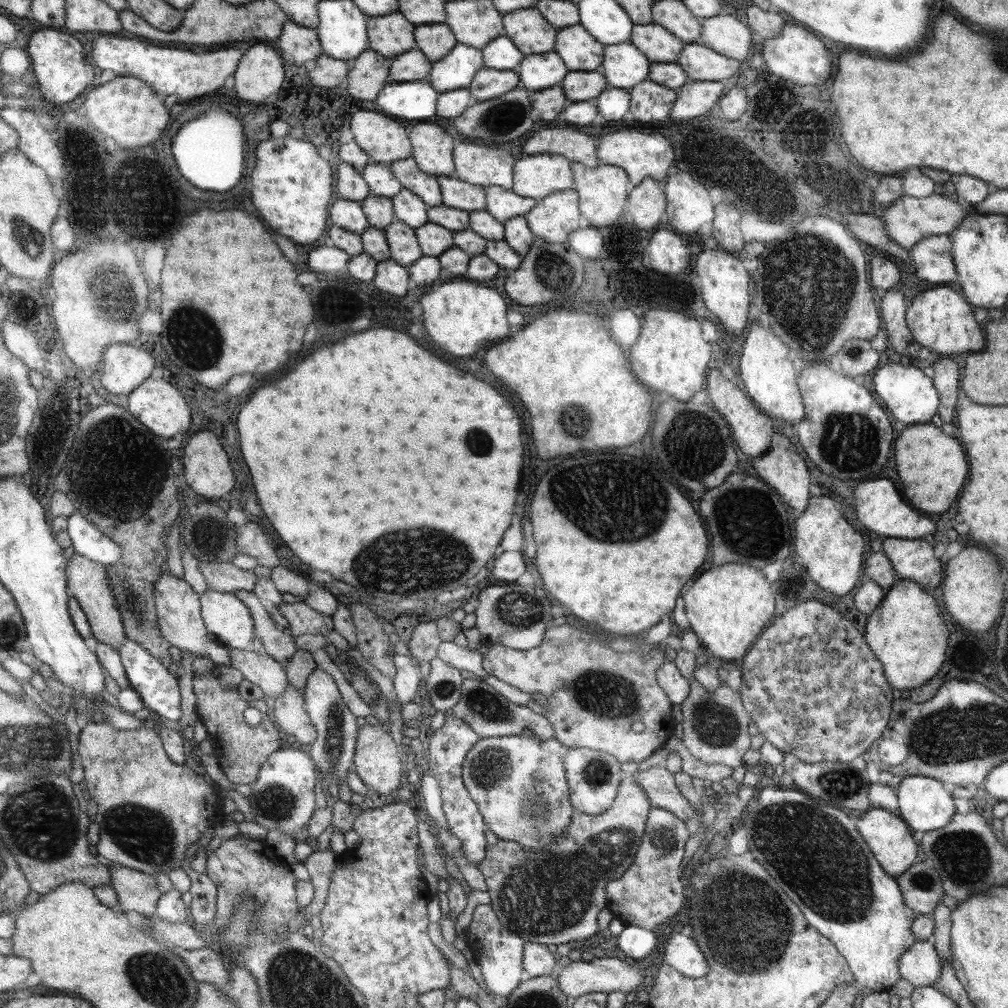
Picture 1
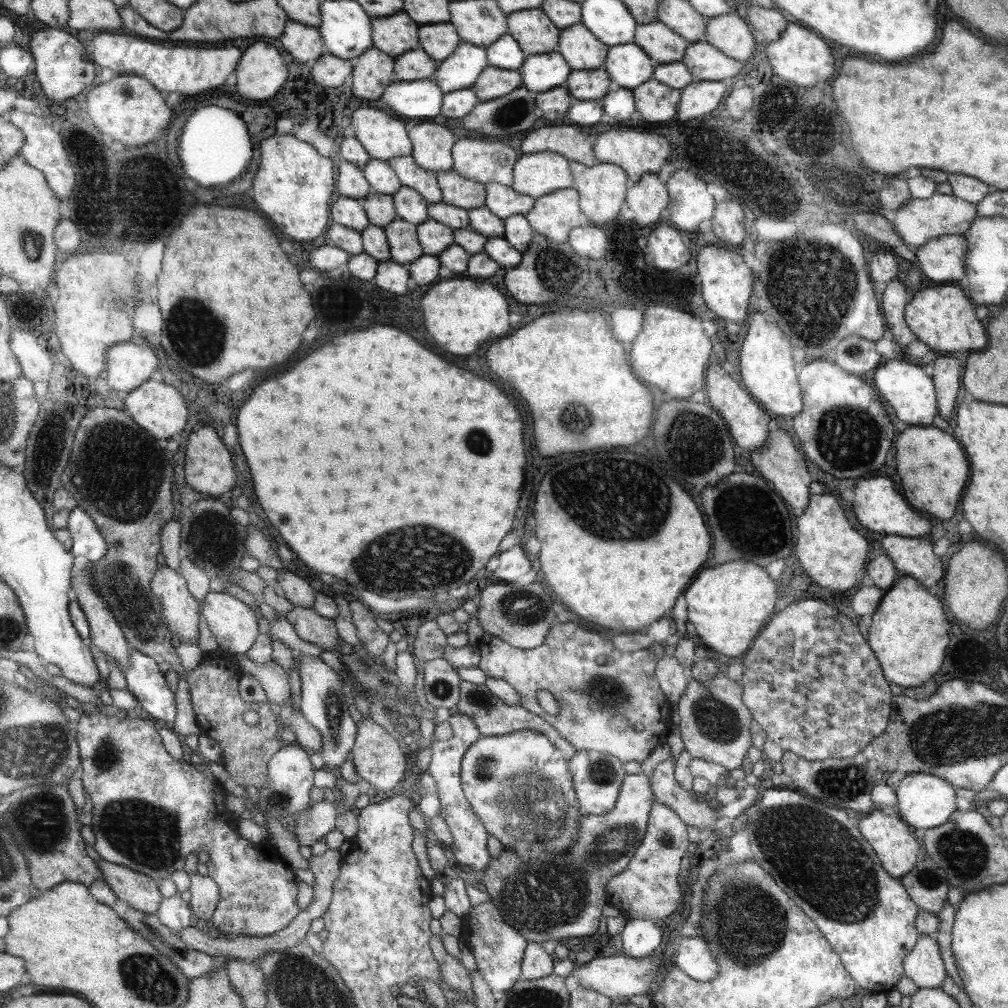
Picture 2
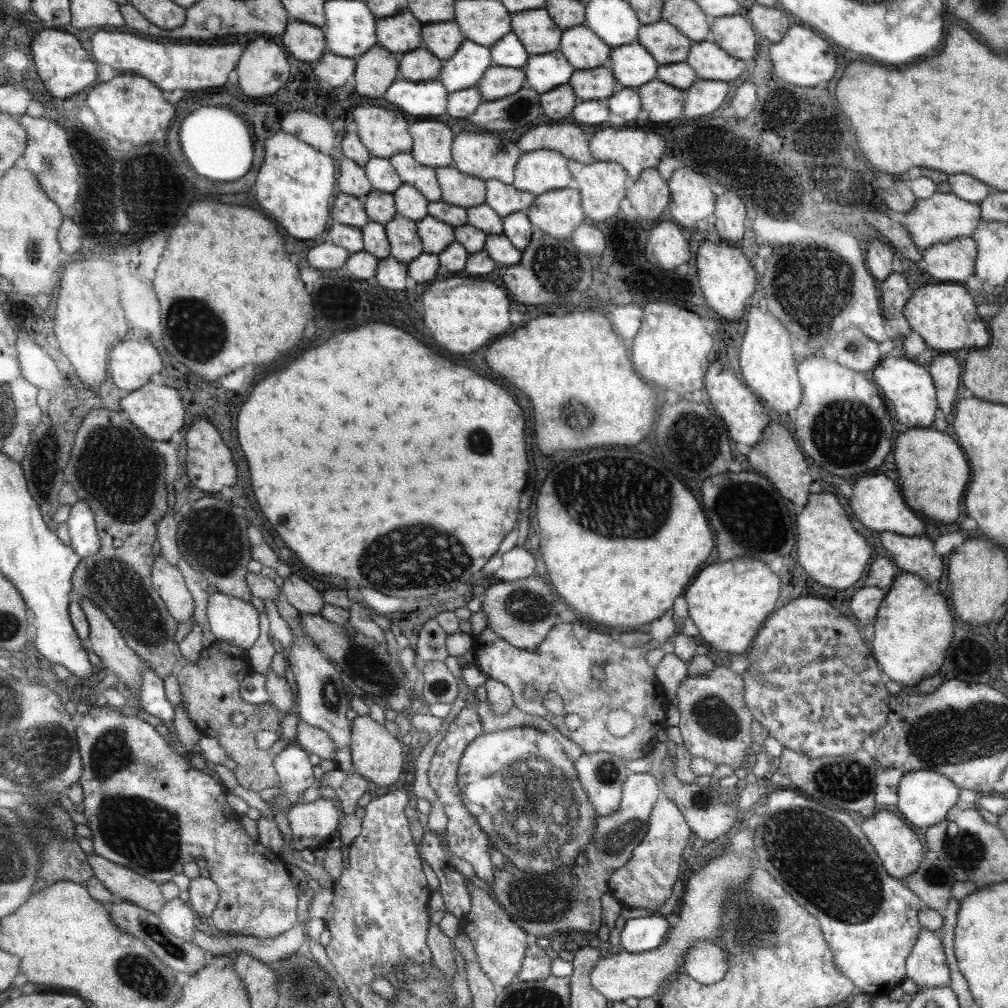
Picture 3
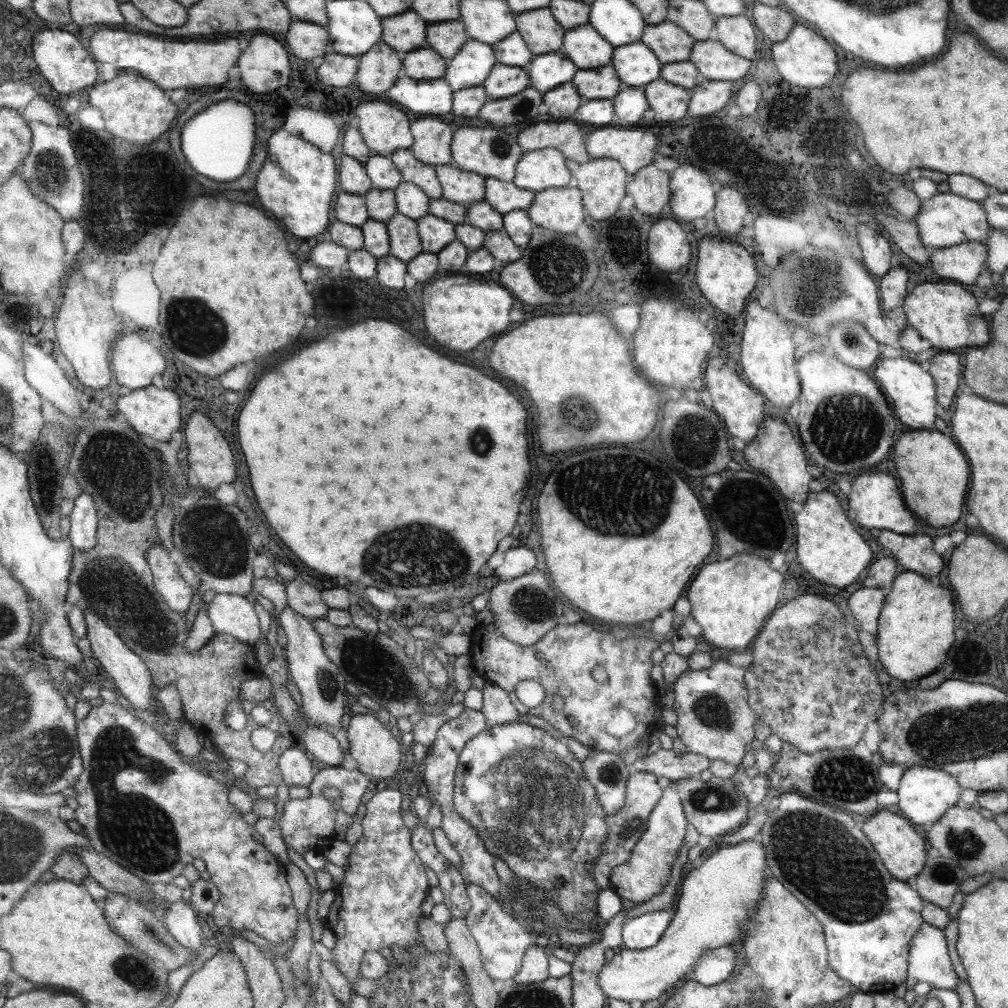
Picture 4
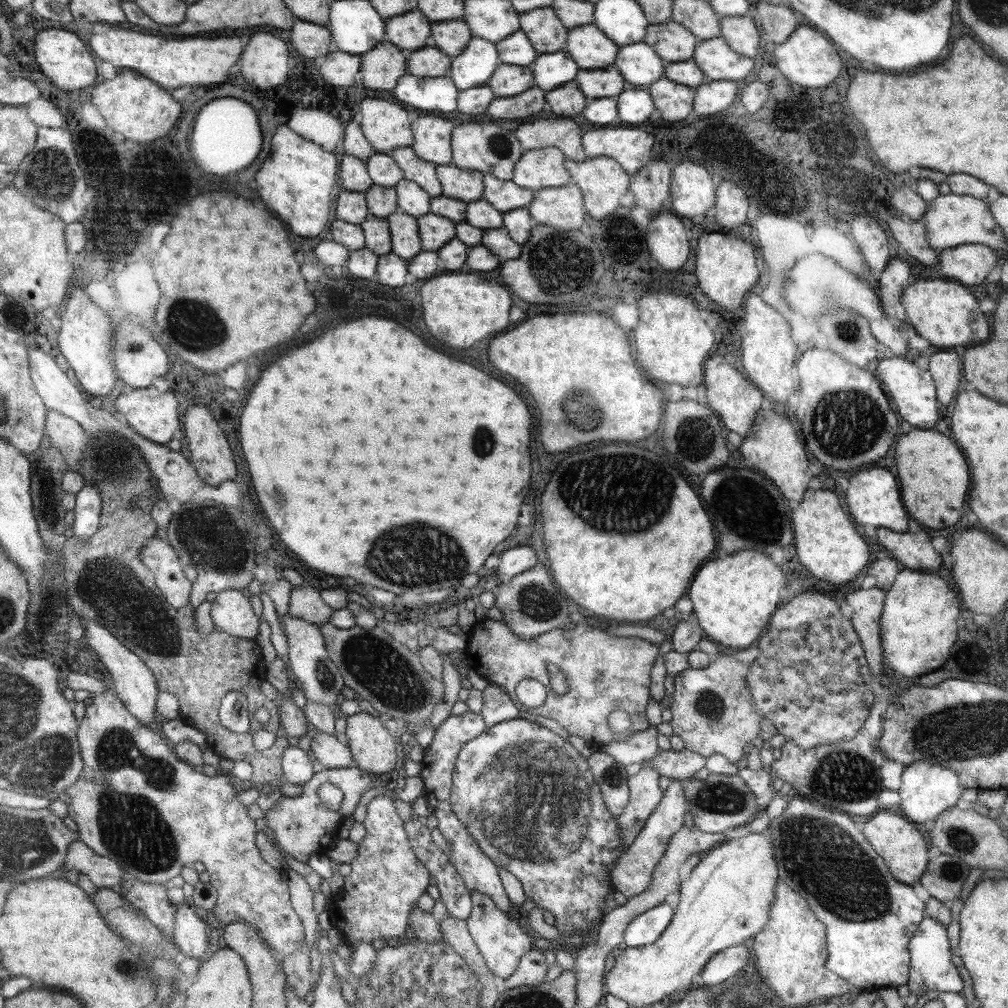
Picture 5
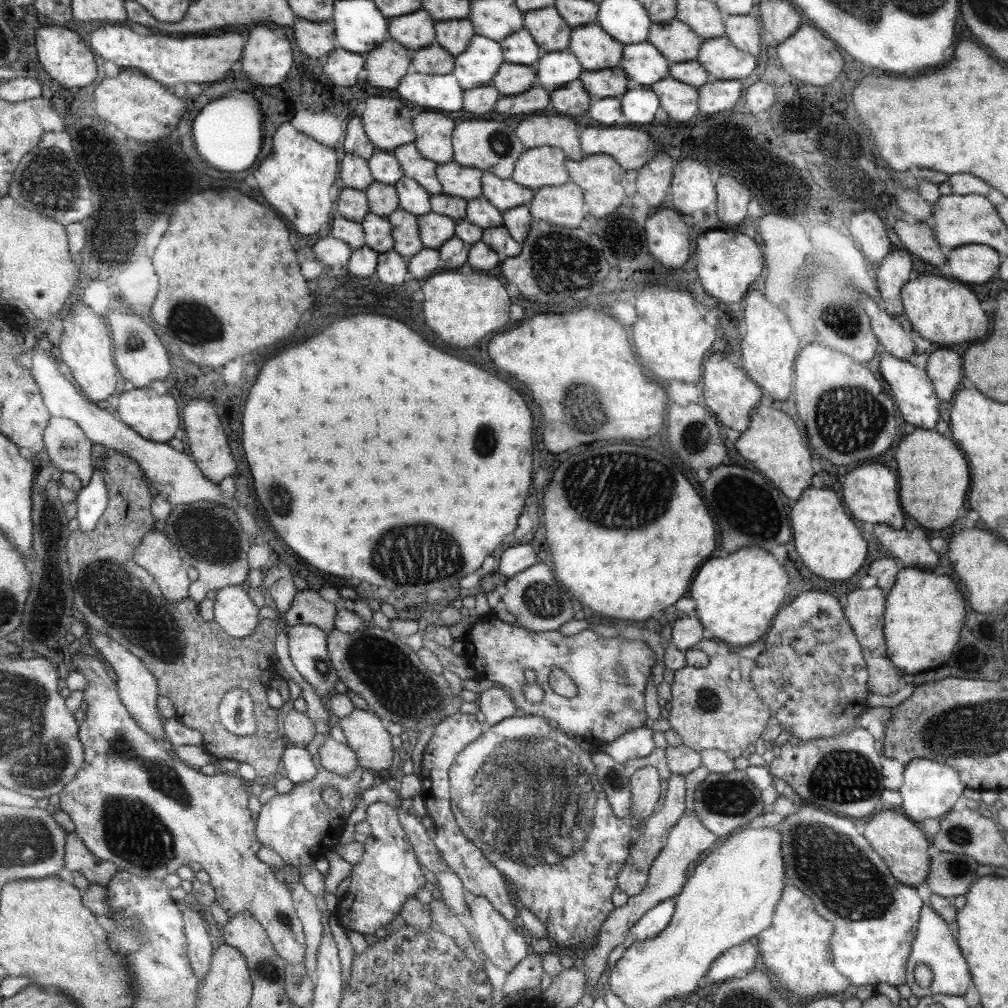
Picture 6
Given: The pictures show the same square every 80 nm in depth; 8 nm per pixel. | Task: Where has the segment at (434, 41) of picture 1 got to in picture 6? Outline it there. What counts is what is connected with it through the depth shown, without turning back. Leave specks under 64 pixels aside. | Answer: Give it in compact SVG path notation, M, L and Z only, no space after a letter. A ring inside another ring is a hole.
M442 19L435 23L436 44L454 57L466 50L475 34L469 19Z

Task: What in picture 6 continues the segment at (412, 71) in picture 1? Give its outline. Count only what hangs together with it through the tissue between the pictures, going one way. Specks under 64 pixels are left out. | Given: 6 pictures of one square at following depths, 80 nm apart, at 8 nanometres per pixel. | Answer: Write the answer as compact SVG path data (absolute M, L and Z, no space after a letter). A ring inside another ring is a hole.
M437 44L415 50L412 60L415 73L449 74L454 70L454 56Z

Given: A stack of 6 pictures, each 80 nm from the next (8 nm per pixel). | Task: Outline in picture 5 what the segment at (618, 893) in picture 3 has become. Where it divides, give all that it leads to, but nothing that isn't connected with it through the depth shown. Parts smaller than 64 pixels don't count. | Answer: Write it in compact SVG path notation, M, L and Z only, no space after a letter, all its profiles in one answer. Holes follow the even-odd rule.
M673 779L663 784L664 793L661 802L650 814L642 830L635 835L634 842L622 852L618 862L615 863L614 870L610 872L611 885L615 887L615 890L624 894L627 899L639 894L649 886L653 867L661 858L669 837L679 830L681 822L683 822L683 816L685 816L686 796L681 782Z

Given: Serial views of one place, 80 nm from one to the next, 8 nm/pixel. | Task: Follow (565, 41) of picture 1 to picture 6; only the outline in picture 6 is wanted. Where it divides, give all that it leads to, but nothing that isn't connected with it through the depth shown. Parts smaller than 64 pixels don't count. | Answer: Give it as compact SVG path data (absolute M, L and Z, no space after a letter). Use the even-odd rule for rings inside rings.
M596 22L573 28L568 49L577 57L582 70L610 69L622 60L622 44Z

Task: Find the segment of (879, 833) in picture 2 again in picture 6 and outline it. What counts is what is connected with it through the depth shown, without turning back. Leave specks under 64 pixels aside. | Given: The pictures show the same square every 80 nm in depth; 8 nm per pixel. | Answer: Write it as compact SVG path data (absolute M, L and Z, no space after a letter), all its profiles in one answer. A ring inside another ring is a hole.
M889 810L879 812L865 823L863 836L867 836L867 840L871 840L871 848L875 848L875 852L879 852L879 856L888 865L899 884L910 885L911 888L922 887L921 882L925 880L927 872L930 872L929 856L927 856L929 842L925 840L923 832L915 824L911 824L911 819L907 820L901 814L895 814Z

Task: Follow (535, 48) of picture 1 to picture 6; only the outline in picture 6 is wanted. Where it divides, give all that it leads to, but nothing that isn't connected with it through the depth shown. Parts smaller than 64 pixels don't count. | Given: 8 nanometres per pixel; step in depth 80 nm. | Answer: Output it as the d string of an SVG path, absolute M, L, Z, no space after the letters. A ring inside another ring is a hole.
M554 6L524 12L522 17L523 26L534 37L541 54L562 51L570 46L572 28Z

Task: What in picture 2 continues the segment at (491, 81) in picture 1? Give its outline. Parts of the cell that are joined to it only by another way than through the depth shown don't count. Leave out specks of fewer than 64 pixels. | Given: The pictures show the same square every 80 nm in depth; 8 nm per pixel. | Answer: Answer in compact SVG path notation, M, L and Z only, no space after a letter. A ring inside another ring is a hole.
M487 66L478 76L477 82L471 87L479 102L498 99L509 95L522 86L522 75L517 70L505 70Z

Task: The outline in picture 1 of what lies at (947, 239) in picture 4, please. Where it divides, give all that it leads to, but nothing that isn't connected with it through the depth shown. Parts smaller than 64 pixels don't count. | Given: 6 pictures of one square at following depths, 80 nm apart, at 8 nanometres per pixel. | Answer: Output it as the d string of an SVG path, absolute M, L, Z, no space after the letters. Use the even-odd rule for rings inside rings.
M935 193L925 198L904 195L887 208L887 212L883 213L888 235L908 251L914 247L914 244L918 244L928 236L947 235L952 230L956 230L959 223L966 218L965 216L962 202L947 200L946 197Z

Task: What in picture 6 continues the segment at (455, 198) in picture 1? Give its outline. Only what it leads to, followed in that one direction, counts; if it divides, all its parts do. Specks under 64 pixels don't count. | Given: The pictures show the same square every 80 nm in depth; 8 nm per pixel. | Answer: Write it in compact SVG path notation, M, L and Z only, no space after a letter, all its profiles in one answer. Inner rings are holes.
M455 161L436 163L435 175L441 185L441 194L468 201L482 196L482 169L464 167Z

